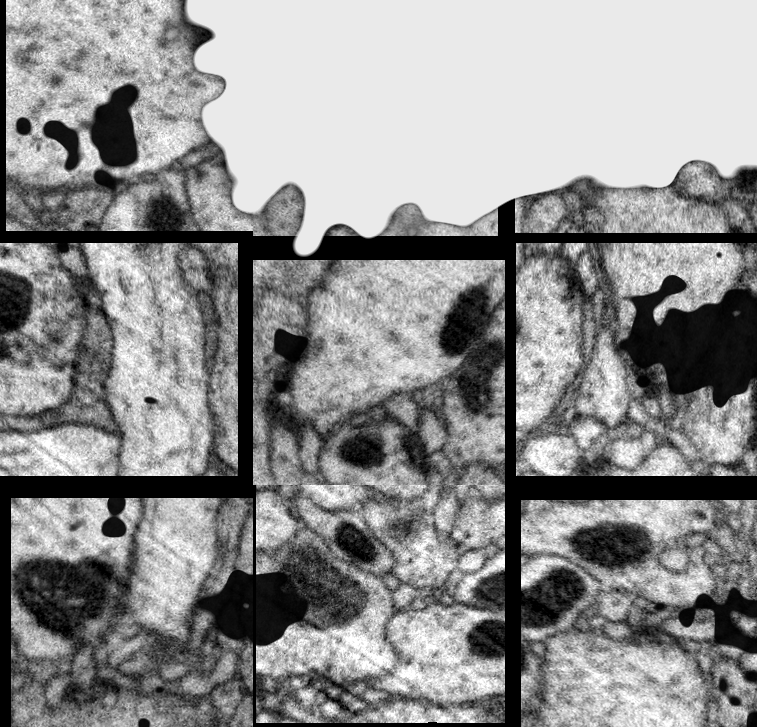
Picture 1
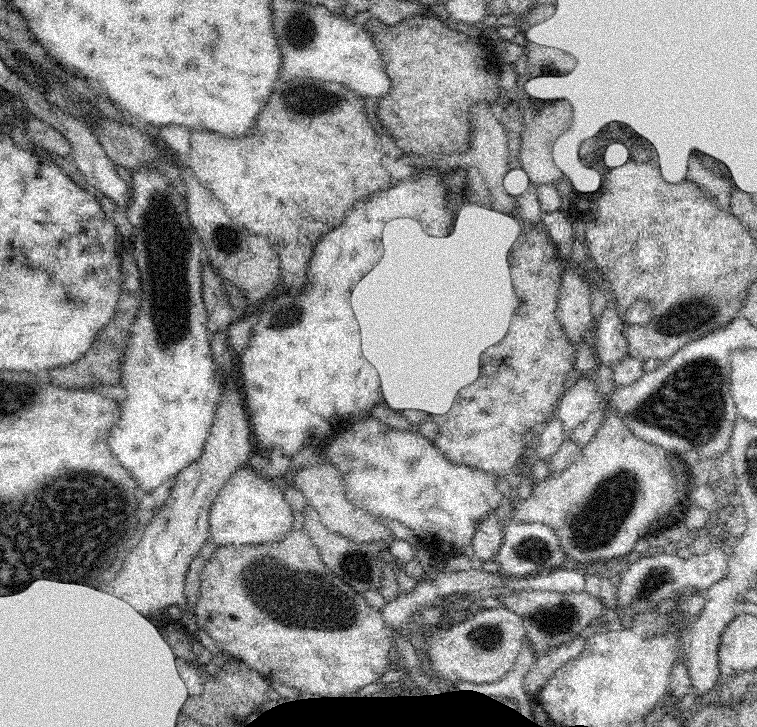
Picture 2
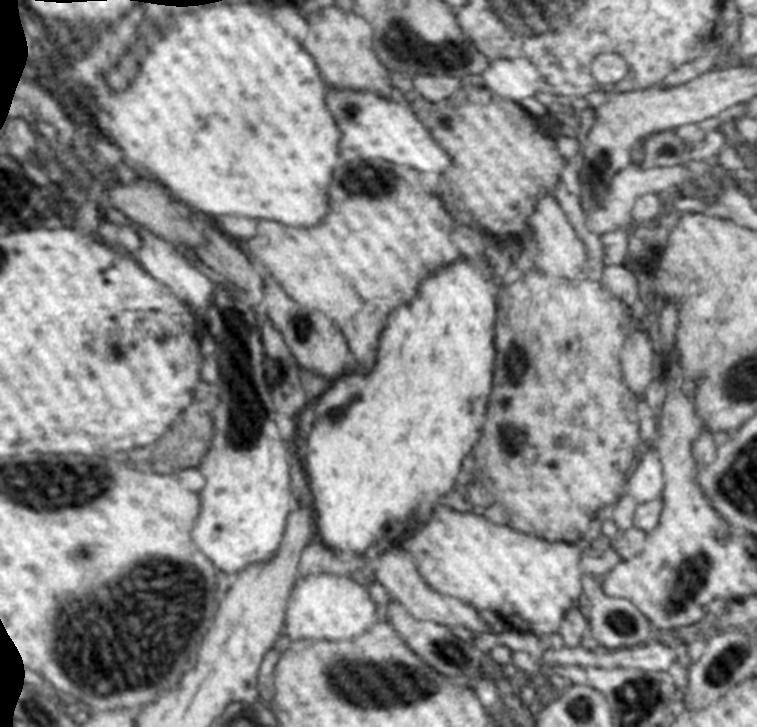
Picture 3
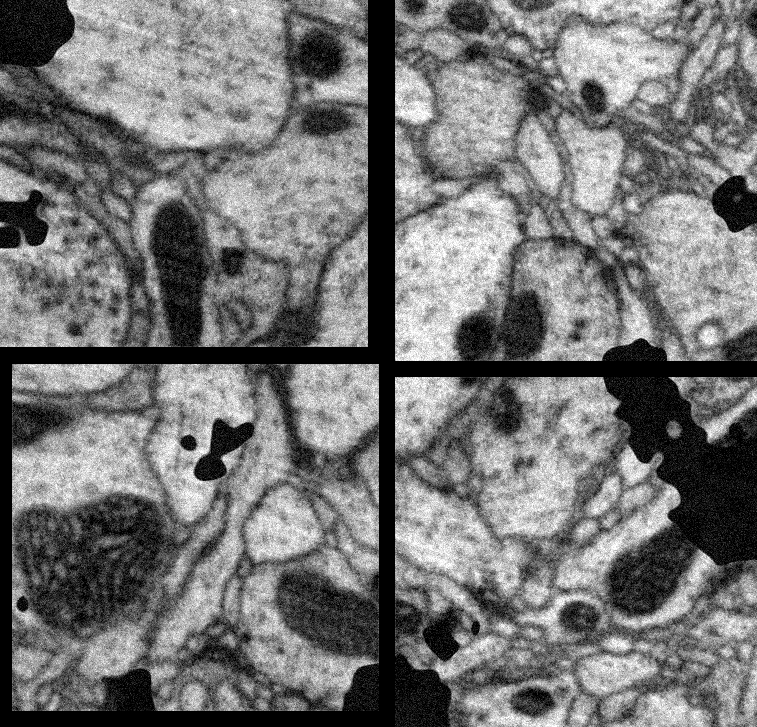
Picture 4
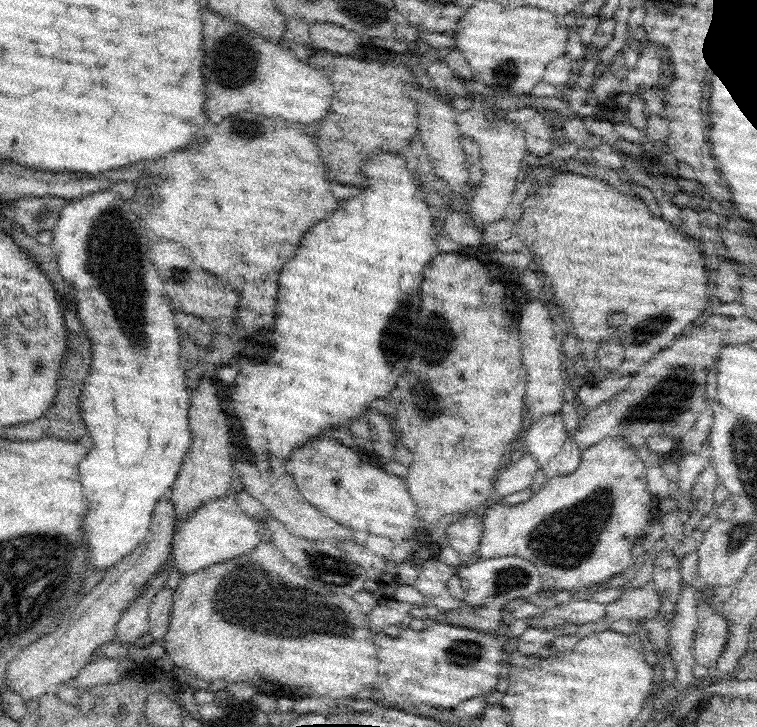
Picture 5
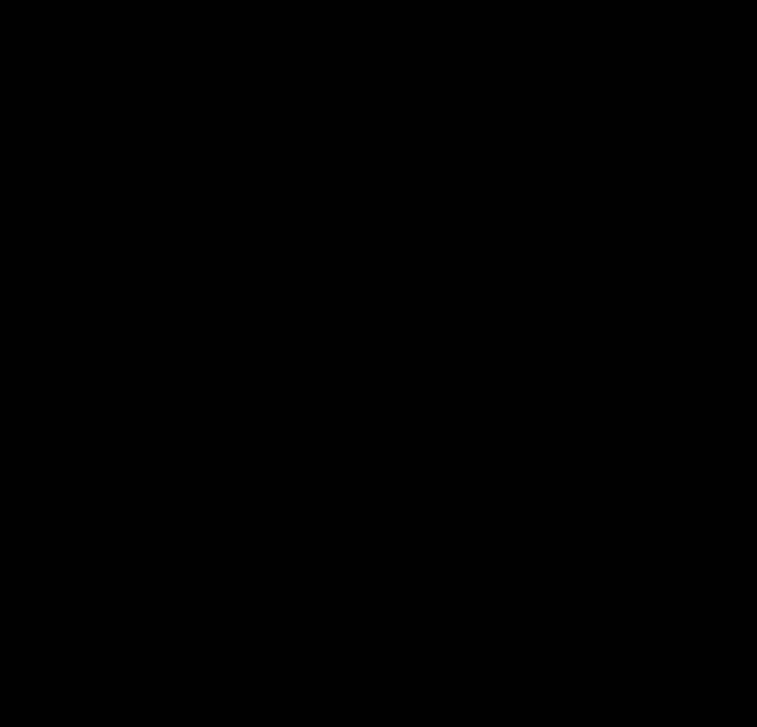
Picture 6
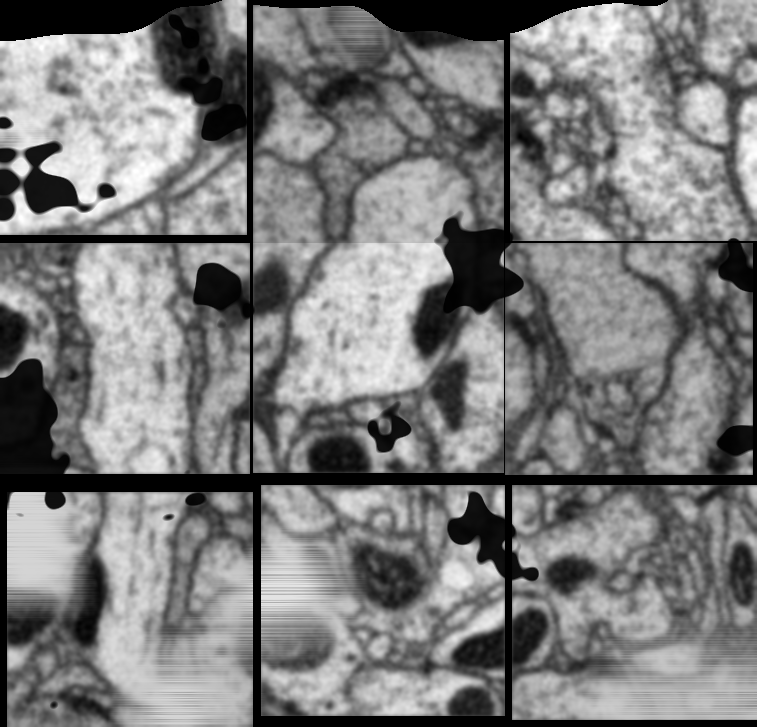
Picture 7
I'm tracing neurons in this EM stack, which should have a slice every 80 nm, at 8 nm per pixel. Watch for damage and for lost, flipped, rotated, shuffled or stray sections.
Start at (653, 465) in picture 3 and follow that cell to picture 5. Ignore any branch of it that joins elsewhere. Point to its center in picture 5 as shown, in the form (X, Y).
(546, 438)

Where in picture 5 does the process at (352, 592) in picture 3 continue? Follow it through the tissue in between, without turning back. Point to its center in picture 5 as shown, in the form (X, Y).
(218, 533)

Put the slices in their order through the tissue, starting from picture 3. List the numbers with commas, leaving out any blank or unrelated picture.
3, 2, 4, 5, 1, 7

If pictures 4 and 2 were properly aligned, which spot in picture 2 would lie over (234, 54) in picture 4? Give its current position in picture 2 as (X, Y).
(212, 25)

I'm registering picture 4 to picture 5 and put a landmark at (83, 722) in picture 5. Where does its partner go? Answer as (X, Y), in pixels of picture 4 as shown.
(159, 697)

